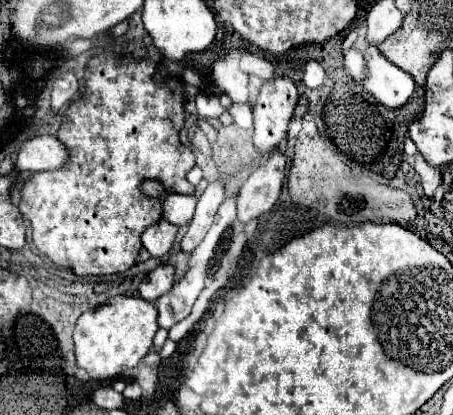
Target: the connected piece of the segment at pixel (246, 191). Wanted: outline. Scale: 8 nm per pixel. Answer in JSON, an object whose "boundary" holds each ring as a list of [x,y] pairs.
{"boundary":[[[277,148],[273,156],[267,156],[265,162],[251,172],[237,196],[237,218],[241,222],[249,222],[273,208],[283,188],[285,164],[285,152]]]}

